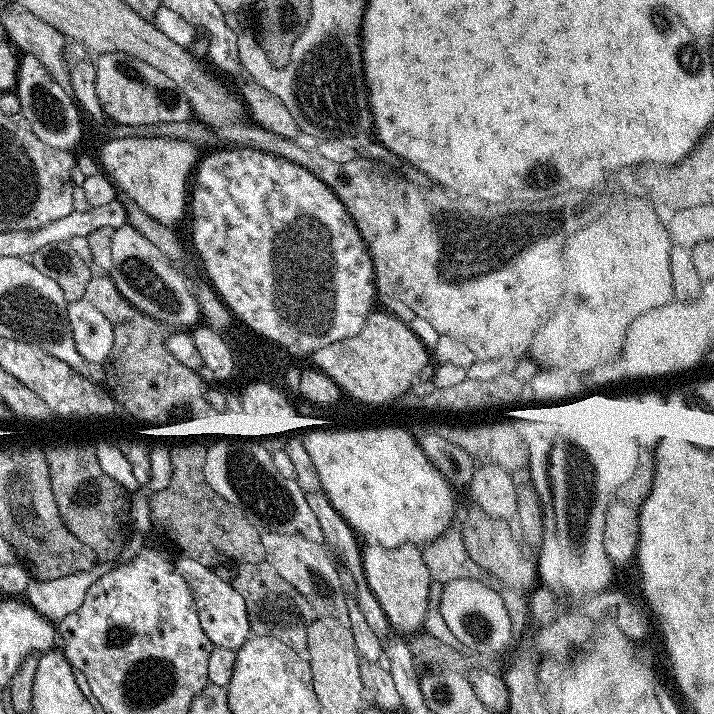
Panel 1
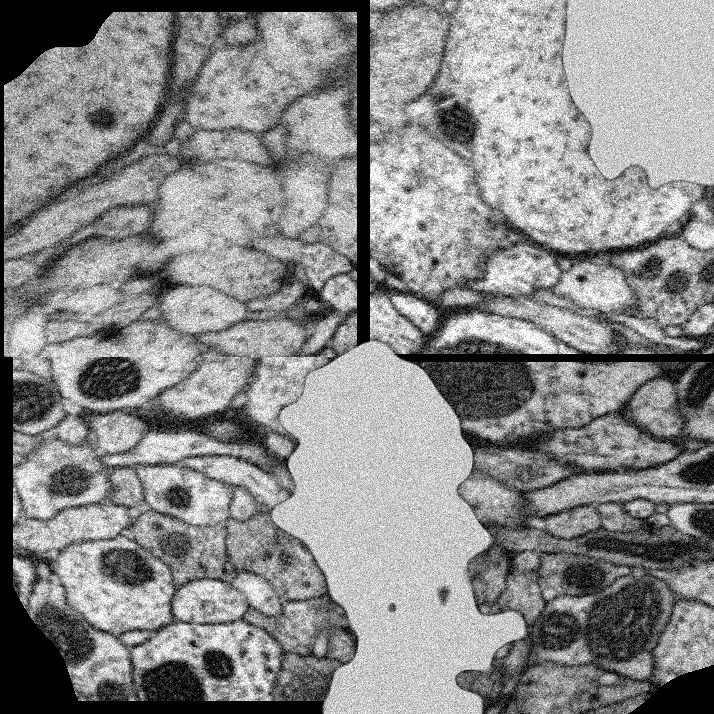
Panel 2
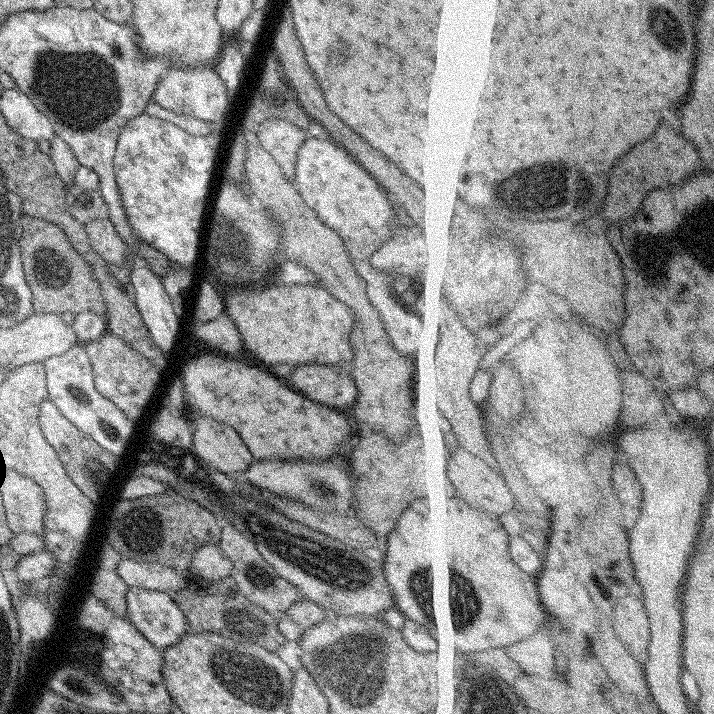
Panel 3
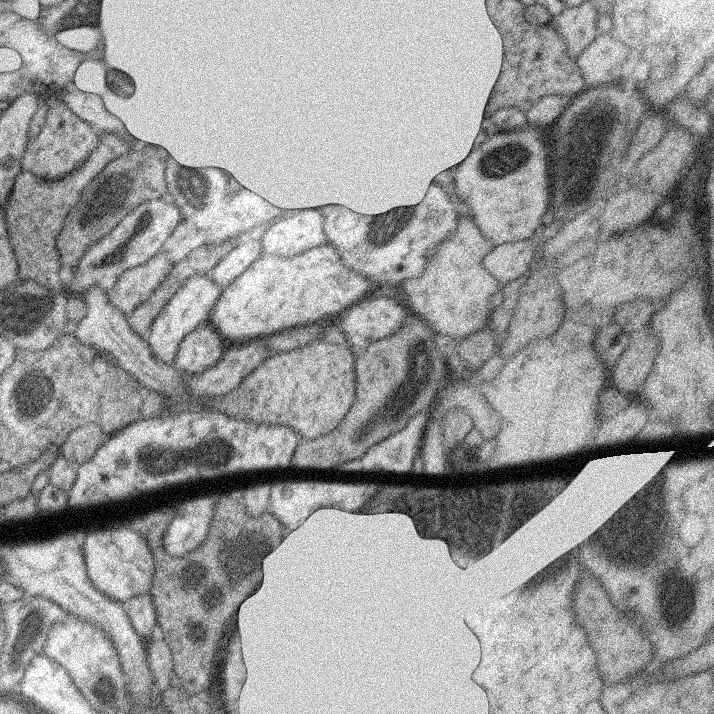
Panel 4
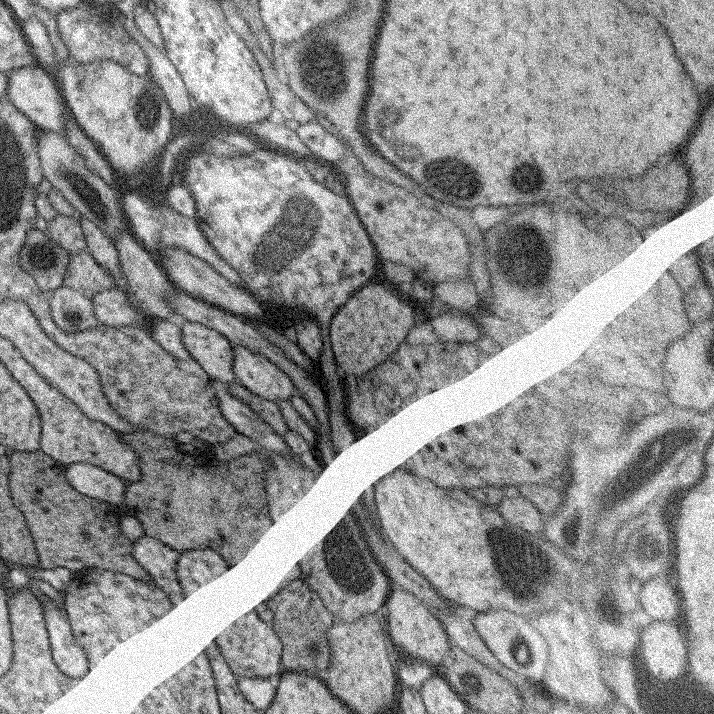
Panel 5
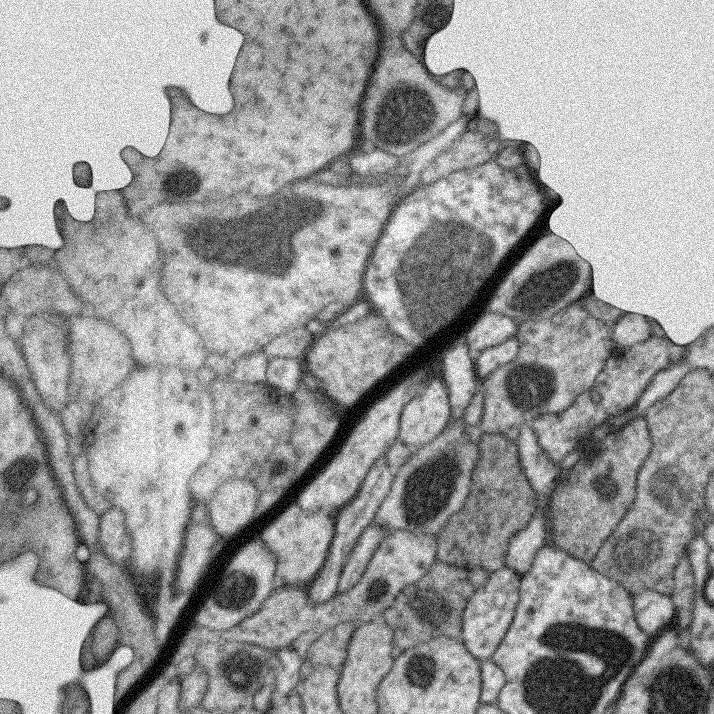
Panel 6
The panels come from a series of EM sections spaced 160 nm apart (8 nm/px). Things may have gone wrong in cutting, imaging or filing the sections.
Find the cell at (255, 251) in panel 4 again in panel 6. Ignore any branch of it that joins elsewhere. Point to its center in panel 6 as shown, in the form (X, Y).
(495, 357)

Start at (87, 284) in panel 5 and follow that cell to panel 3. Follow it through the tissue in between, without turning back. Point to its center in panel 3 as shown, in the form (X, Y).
(41, 336)

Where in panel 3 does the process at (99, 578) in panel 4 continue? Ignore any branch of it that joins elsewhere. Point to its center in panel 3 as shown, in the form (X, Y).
(198, 94)

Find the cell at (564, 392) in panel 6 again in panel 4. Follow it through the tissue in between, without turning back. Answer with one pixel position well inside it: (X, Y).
(132, 287)

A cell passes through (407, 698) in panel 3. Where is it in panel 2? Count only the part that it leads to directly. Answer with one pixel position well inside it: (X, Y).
(56, 475)

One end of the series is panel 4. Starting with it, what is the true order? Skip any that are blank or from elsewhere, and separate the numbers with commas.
4, 3, 2, 6, 1, 5

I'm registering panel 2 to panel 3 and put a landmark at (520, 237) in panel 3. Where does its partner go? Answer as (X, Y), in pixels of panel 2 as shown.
(410, 162)

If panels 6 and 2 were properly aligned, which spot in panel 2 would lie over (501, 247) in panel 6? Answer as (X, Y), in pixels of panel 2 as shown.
(520, 411)

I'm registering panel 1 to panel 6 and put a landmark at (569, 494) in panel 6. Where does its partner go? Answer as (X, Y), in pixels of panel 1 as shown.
(125, 493)

